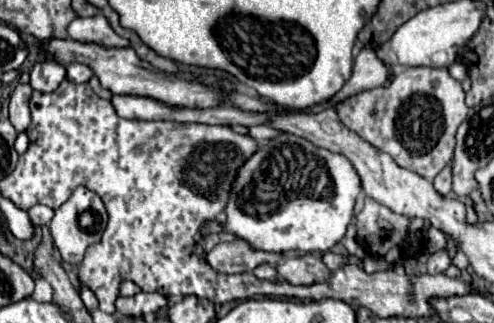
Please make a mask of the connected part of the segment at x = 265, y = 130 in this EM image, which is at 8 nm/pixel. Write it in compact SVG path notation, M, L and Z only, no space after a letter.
M256 125L256 127L250 127L250 137L254 137L256 141L274 139L276 135L282 135L282 131L276 131L276 129L270 127L270 125Z

